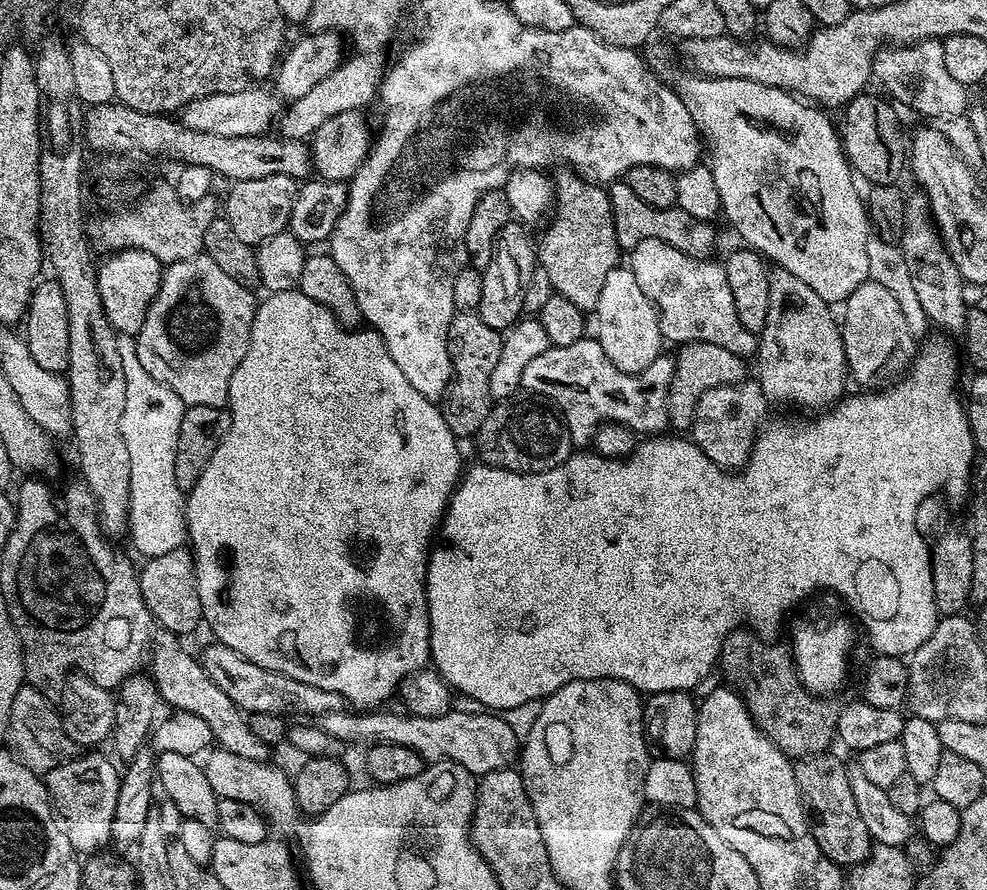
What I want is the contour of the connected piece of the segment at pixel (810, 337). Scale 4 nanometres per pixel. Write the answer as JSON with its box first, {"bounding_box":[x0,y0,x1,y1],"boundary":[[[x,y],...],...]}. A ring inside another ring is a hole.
{"bounding_box":[758,266,850,410],"boundary":[[[776,266],[769,271],[768,277],[770,278],[770,310],[766,314],[766,326],[758,334],[760,389],[763,390],[764,397],[773,405],[793,404],[796,408],[827,410],[845,395],[844,383],[849,383],[850,380],[837,317],[836,320],[832,317],[833,309],[828,301],[818,298],[818,294],[814,294],[814,290],[806,286],[806,282],[794,278],[790,270]]]}

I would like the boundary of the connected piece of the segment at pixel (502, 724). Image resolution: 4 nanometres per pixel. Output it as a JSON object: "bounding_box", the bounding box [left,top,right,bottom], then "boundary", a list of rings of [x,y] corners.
{"bounding_box":[314,710,522,778],"boundary":[[[345,710],[342,712],[327,712],[321,716],[315,717],[314,724],[330,734],[331,737],[341,741],[345,746],[351,744],[364,743],[364,746],[373,744],[397,744],[406,746],[410,750],[420,753],[420,757],[426,762],[439,762],[441,760],[451,760],[454,764],[460,764],[467,772],[479,778],[486,775],[487,772],[493,772],[499,768],[509,767],[517,759],[518,753],[522,747],[521,737],[516,735],[515,728],[503,715],[493,714],[488,710],[476,710],[480,712],[456,712],[450,710],[441,716],[414,716],[403,714],[404,716],[395,716],[388,710]]]}

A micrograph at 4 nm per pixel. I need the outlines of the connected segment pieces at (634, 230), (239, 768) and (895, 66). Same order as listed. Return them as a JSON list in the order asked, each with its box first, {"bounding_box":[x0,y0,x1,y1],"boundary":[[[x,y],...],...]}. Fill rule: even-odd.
[{"bounding_box":[608,182,716,258],"boundary":[[[623,182],[613,183],[608,188],[608,197],[614,214],[614,234],[618,238],[621,249],[631,250],[646,238],[658,238],[674,246],[674,250],[682,250],[682,254],[701,258],[713,255],[712,247],[716,244],[716,232],[711,228],[713,225],[709,221],[694,218],[677,206],[670,208],[650,206],[642,202],[642,198],[638,198],[638,194],[634,194],[634,190],[630,190],[630,186],[626,186]]]},{"bounding_box":[202,750,298,824],"boundary":[[[215,750],[208,756],[208,761],[203,761],[202,767],[206,774],[206,779],[210,781],[210,790],[214,790],[214,794],[219,799],[233,799],[235,802],[248,803],[256,808],[265,820],[276,824],[292,824],[298,817],[298,809],[296,807],[296,799],[294,798],[294,790],[292,789],[292,780],[280,768],[275,768],[272,762],[263,760],[251,760],[250,758],[242,758],[238,754],[230,754],[223,750]]]},{"bounding_box":[872,40,969,121],"boundary":[[[920,40],[907,46],[885,47],[872,63],[872,75],[877,81],[880,79],[881,86],[885,88],[883,91],[897,105],[905,104],[918,115],[929,116],[932,119],[929,121],[952,120],[955,116],[963,117],[969,111],[969,89],[947,72],[941,41]]]}]

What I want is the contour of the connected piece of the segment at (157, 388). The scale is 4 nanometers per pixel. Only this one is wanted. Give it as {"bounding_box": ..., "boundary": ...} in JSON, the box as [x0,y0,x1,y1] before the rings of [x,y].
{"bounding_box":[117,335,188,558],"boundary":[[[117,335],[117,344],[118,353],[121,354],[122,371],[126,378],[126,406],[121,418],[121,434],[122,438],[125,439],[127,453],[130,456],[129,514],[126,536],[127,539],[132,539],[132,544],[141,552],[141,557],[151,558],[153,556],[161,556],[162,554],[170,554],[170,550],[185,547],[188,539],[188,524],[184,520],[186,496],[174,478],[174,454],[178,454],[178,430],[182,426],[182,418],[184,417],[184,410],[186,406],[182,403],[182,401],[180,401],[178,394],[174,394],[174,390],[167,388],[160,380],[154,379],[146,370],[146,366],[142,366],[142,362],[138,362],[138,350],[136,349],[135,335]]]}

